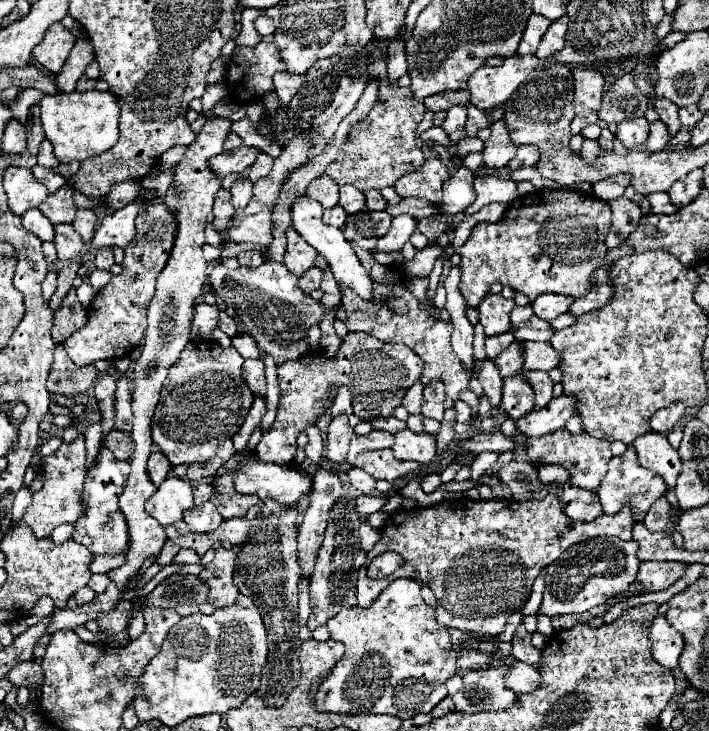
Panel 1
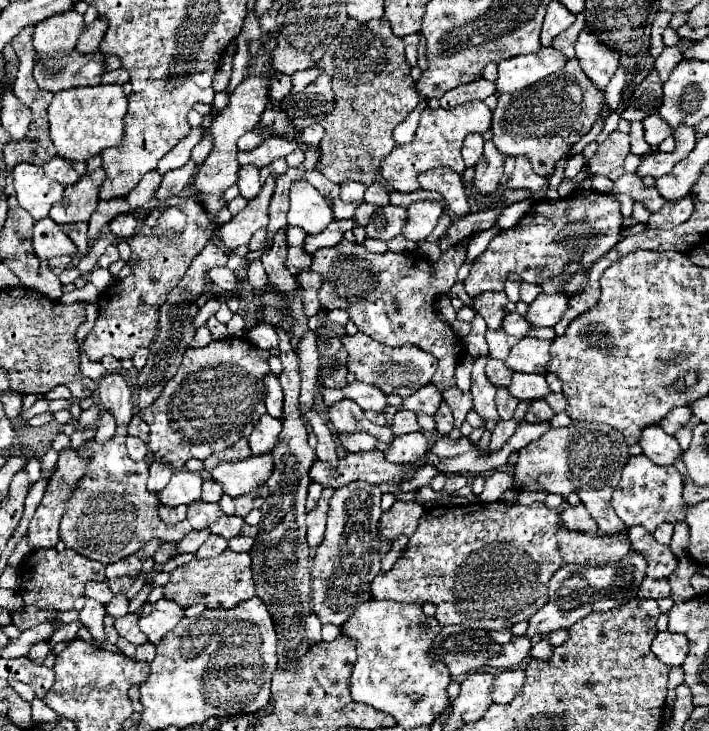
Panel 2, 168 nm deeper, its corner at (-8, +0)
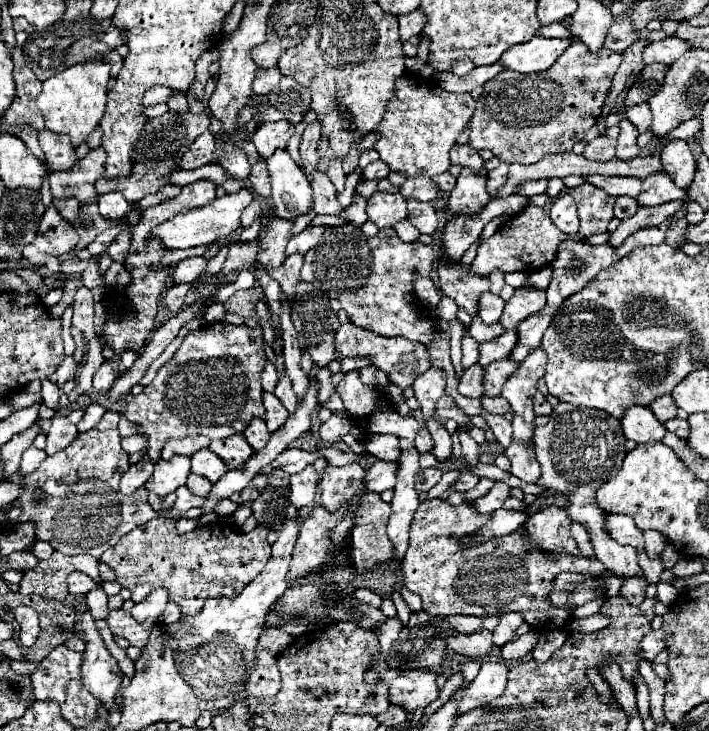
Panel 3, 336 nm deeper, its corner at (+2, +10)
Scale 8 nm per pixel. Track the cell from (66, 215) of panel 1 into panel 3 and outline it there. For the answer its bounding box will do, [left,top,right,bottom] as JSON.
[50,148,106,204]

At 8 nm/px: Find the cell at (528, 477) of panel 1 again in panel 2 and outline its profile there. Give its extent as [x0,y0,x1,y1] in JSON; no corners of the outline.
[480,472,510,502]

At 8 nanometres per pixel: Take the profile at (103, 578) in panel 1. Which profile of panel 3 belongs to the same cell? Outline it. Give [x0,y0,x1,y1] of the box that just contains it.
[68,572,100,594]

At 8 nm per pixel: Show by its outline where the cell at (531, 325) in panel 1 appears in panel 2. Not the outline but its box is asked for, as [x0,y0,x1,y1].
[502,310,532,338]

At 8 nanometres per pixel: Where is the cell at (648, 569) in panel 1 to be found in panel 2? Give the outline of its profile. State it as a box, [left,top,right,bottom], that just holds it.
[638,576,670,598]

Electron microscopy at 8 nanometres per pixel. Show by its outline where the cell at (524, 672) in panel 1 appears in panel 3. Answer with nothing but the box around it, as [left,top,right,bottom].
[458,662,508,714]

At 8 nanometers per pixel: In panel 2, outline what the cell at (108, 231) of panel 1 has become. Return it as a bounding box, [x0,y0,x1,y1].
[110,214,138,238]

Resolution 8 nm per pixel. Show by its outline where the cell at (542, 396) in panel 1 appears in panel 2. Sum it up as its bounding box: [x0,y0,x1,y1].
[508,374,550,400]

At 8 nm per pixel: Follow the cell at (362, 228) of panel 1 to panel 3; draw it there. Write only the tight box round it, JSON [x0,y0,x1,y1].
[366,192,406,228]

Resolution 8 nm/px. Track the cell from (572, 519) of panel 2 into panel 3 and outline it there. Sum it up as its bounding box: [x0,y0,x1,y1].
[524,508,580,554]

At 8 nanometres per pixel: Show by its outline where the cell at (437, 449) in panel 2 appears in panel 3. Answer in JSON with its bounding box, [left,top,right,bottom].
[416,428,432,454]

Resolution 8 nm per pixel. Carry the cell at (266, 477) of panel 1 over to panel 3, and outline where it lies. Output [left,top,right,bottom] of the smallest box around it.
[192,448,226,482]

